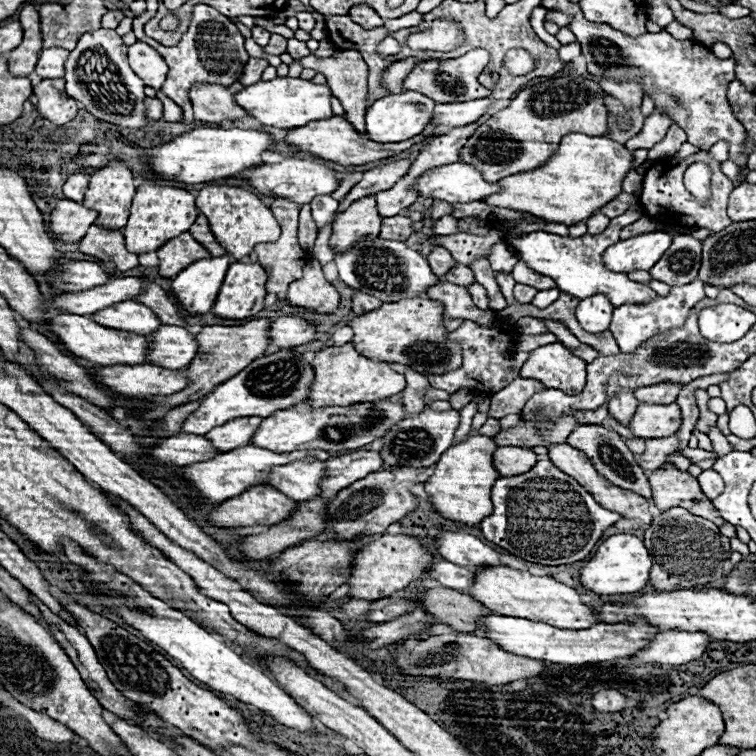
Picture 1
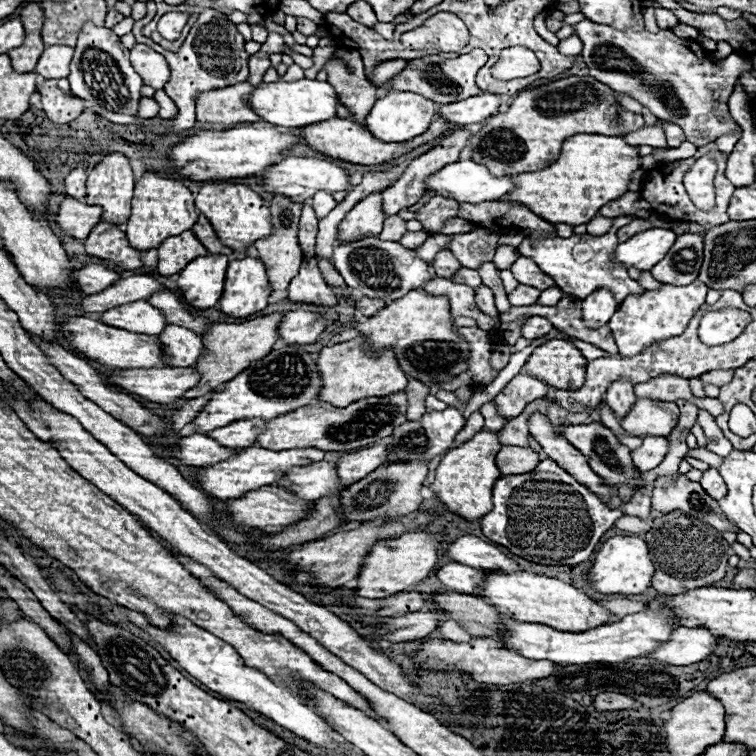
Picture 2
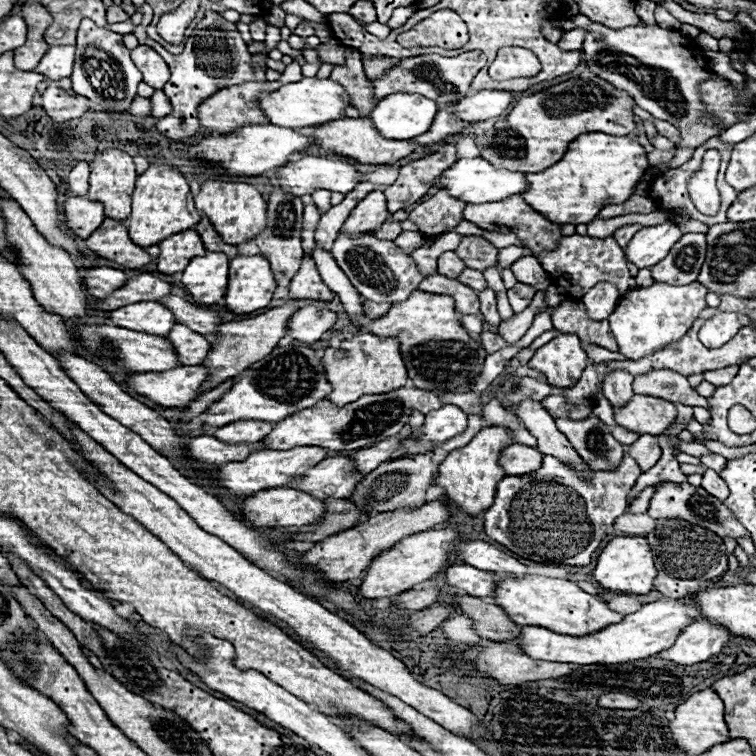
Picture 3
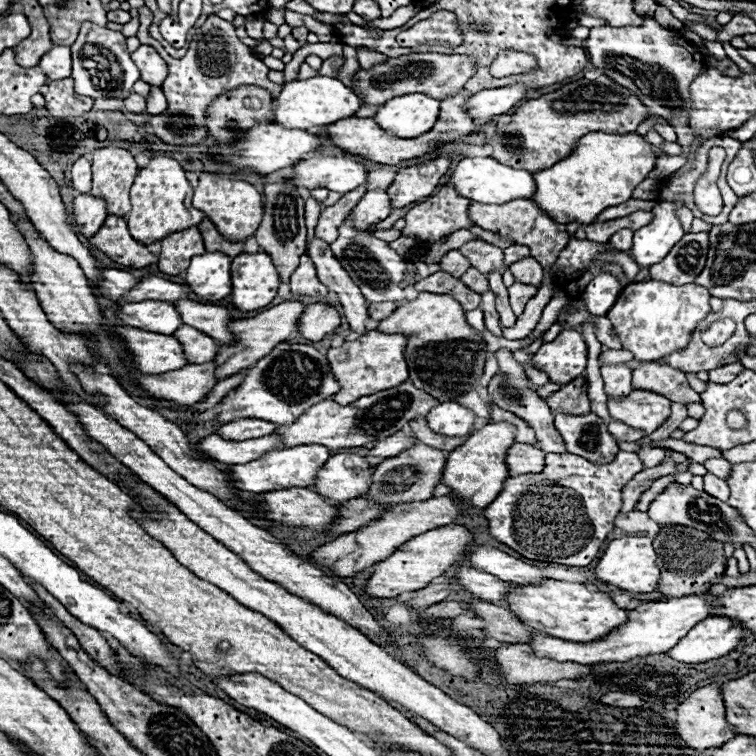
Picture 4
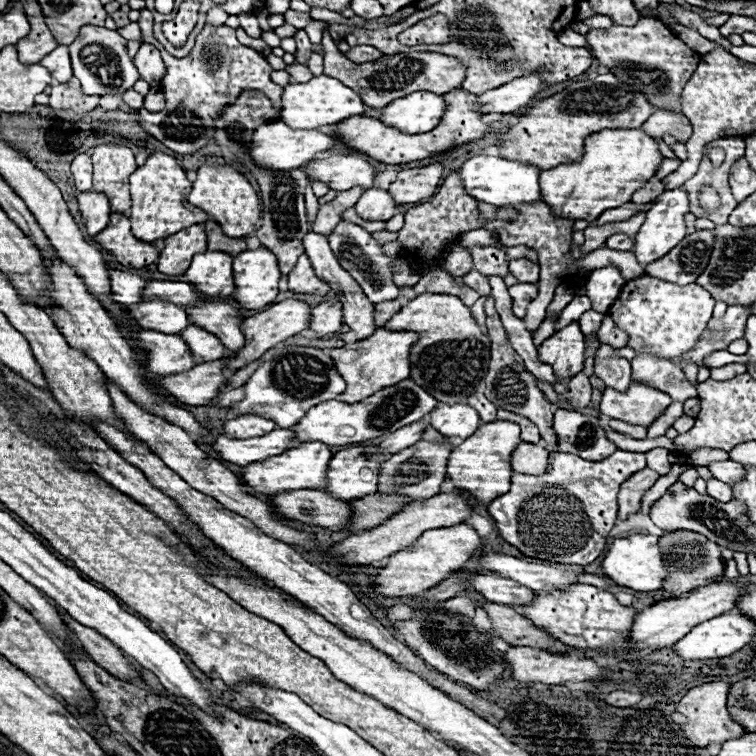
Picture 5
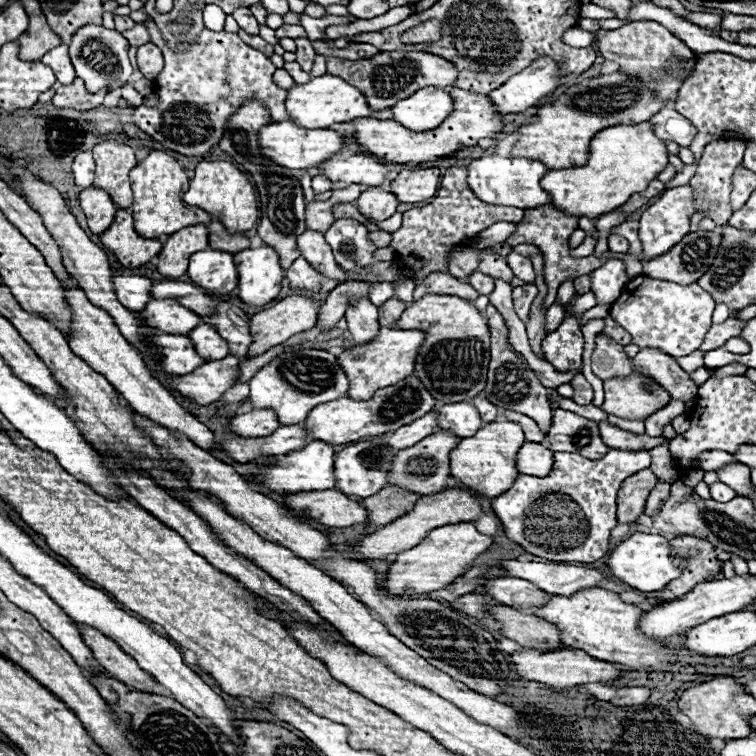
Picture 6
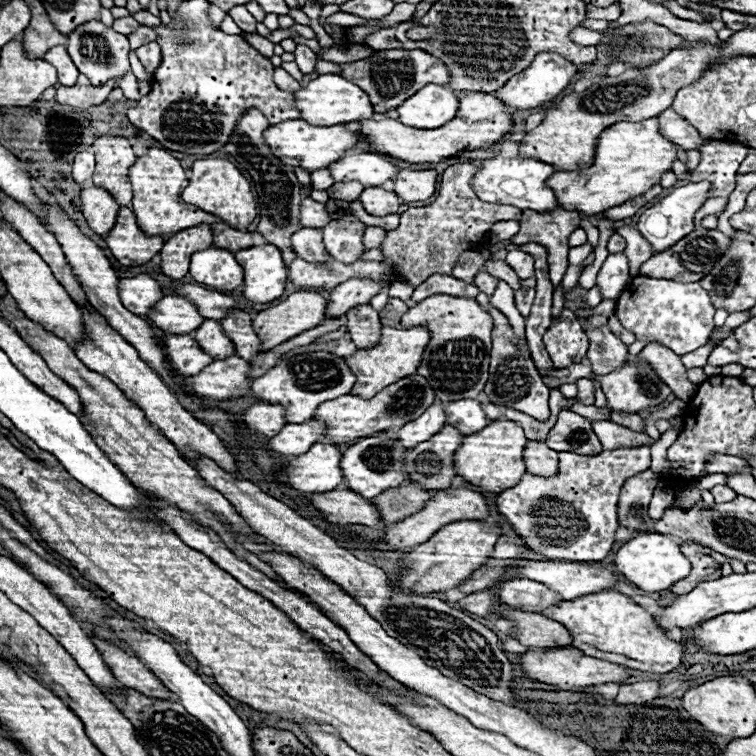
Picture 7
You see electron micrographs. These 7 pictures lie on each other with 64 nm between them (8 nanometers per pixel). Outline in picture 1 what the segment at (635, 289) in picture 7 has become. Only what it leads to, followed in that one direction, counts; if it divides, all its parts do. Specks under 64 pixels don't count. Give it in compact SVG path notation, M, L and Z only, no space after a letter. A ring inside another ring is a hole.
M694 280L694 282L684 284L684 286L672 286L666 296L656 296L650 302L644 302L644 304L624 304L624 306L616 308L614 316L612 316L612 322L610 322L610 332L614 334L614 338L616 338L616 342L620 346L620 352L630 354L642 342L646 342L648 338L652 338L656 334L662 334L666 330L678 330L678 328L682 328L684 322L686 322L686 318L688 318L688 312L704 296L706 296L704 294L704 282Z

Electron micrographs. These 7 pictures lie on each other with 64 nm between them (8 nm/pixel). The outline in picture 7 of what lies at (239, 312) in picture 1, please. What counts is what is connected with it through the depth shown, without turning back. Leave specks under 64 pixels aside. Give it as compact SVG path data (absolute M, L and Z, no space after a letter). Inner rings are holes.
M274 244L252 246L236 252L236 260L244 264L244 296L252 302L266 304L284 294L288 268Z

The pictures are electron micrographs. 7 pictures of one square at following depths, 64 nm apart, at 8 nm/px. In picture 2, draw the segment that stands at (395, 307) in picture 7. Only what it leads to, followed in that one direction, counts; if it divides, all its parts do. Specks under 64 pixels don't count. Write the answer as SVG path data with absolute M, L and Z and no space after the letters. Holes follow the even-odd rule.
M362 296L358 302L356 302L356 310L362 314L362 316L374 316L376 312L380 312L386 304L382 300L372 300L372 298L366 298Z

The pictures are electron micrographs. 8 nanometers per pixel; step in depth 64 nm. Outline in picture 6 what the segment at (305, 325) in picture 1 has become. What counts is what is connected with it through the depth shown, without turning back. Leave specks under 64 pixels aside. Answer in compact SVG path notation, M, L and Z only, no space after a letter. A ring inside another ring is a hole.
M344 282L344 284L336 286L328 294L326 302L320 306L316 326L320 330L336 328L336 324L344 316L346 308L358 298L368 298L368 292L370 292L370 286L366 282Z

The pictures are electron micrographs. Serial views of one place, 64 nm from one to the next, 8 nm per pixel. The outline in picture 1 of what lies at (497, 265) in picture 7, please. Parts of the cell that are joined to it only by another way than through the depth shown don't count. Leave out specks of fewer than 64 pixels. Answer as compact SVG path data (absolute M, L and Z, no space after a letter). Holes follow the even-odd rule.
M490 230L486 236L458 232L458 234L450 234L450 236L438 236L438 246L448 248L448 252L454 256L456 262L470 266L472 262L476 262L480 258L488 258L490 248L500 240L502 240L502 236L498 230Z

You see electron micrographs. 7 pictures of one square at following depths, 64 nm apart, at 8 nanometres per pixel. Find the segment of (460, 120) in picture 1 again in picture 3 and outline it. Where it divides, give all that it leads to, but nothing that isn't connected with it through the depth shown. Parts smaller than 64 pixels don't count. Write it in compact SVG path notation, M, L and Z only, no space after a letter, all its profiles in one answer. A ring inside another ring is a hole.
M480 90L472 96L464 96L456 106L456 116L462 116L466 122L482 122L494 116L500 116L514 100L516 92L506 90Z

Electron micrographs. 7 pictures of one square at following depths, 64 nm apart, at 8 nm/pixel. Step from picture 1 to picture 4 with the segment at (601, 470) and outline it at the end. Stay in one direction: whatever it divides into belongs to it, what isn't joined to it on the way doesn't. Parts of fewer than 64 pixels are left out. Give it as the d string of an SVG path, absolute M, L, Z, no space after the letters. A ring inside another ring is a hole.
M556 414L556 430L564 438L568 452L584 456L594 464L606 464L620 450L606 424L596 414Z

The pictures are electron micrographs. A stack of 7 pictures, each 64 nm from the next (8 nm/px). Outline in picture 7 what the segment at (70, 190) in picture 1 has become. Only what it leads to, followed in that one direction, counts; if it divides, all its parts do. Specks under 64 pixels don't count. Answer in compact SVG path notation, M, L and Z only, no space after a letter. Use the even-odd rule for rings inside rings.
M84 150L84 152L78 152L76 158L74 158L74 170L72 170L72 176L78 184L84 184L86 180L92 178L92 168L94 168L94 154Z

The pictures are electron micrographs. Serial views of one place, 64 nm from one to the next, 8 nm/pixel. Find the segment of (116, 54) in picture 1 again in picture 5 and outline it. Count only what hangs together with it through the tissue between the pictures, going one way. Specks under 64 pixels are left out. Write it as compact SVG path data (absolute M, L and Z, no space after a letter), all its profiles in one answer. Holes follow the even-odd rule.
M92 24L80 28L76 40L70 44L70 56L72 56L74 76L80 80L84 94L88 96L122 94L134 86L134 82L140 76L128 56L126 44L128 40L122 38L116 30L108 30L108 28L92 26Z

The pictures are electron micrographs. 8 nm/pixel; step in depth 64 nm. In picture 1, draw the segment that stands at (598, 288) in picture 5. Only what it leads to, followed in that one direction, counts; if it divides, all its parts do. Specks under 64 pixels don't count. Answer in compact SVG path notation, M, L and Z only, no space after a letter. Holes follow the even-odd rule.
M594 294L586 300L580 300L576 308L576 318L586 332L602 332L608 328L614 306L606 294Z

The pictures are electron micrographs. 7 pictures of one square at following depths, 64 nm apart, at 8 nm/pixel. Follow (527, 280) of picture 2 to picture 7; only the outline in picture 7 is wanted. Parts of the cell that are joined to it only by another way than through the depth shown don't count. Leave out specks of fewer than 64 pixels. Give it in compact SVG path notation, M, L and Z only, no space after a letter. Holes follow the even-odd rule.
M510 250L506 256L506 262L516 270L516 274L526 280L530 276L534 276L534 260L530 254L522 252L522 250Z

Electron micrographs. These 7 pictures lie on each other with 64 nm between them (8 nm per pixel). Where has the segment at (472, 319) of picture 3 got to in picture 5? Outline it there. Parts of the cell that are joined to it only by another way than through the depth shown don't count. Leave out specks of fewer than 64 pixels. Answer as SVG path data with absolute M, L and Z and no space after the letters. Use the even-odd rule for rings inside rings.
M485 296L480 297L474 305L470 307L472 315L479 325L485 326L486 315L484 311L484 302L486 300Z

